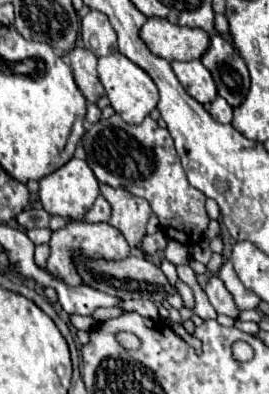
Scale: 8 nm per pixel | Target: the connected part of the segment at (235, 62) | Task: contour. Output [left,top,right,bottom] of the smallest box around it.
[201,34,251,108]

